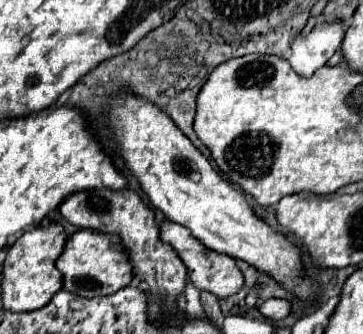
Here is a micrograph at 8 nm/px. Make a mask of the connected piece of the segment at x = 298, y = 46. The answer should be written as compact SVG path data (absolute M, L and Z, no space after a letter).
M317 22L311 34L295 36L287 60L297 74L311 76L315 70L323 68L325 62L335 54L335 50L341 46L343 36L343 22Z

